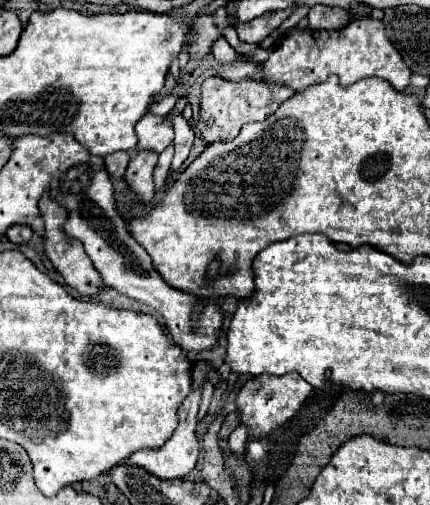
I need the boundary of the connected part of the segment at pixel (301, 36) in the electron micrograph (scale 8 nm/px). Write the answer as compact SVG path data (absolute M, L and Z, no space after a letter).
M373 18L353 20L349 26L333 32L297 28L285 34L271 56L263 62L263 82L283 84L293 92L301 92L313 84L325 82L331 74L339 78L341 86L351 86L363 78L375 76L389 82L399 92L405 92L411 84L411 70L385 36L383 22Z

